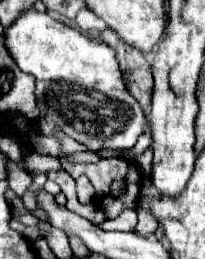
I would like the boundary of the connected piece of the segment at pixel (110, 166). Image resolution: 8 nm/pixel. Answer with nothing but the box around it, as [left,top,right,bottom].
[59,153,141,219]

